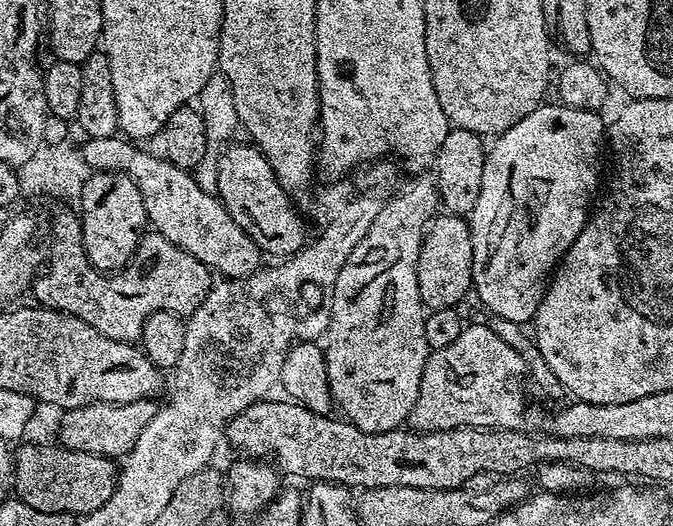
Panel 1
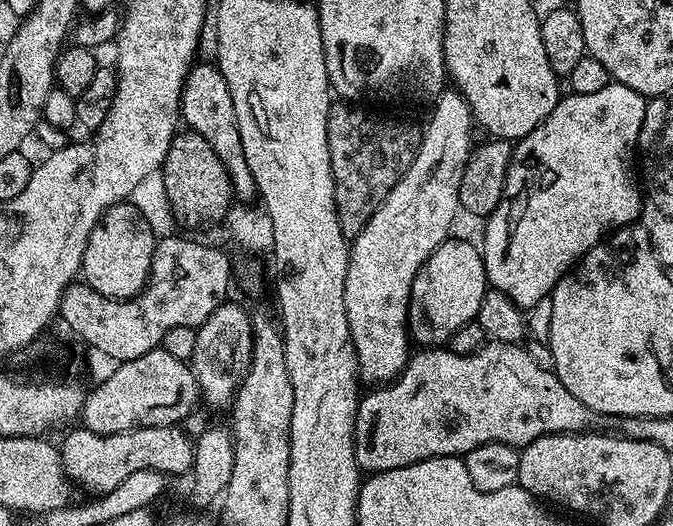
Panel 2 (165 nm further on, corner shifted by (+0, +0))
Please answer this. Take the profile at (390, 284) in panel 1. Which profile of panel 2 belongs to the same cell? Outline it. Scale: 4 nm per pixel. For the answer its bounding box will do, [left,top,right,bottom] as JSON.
[344,90,474,386]

